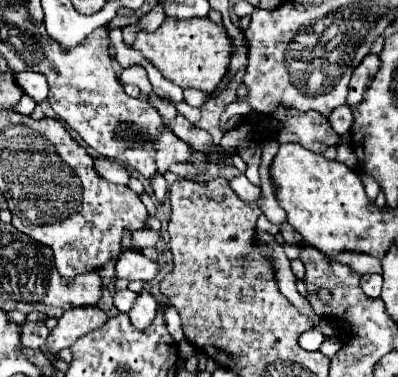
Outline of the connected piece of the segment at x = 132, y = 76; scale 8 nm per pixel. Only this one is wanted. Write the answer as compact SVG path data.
M134 64L134 66L128 66L122 70L122 76L120 76L120 82L122 84L134 84L142 90L142 94L150 94L150 82L148 82L148 74L146 70L140 66L140 64Z

